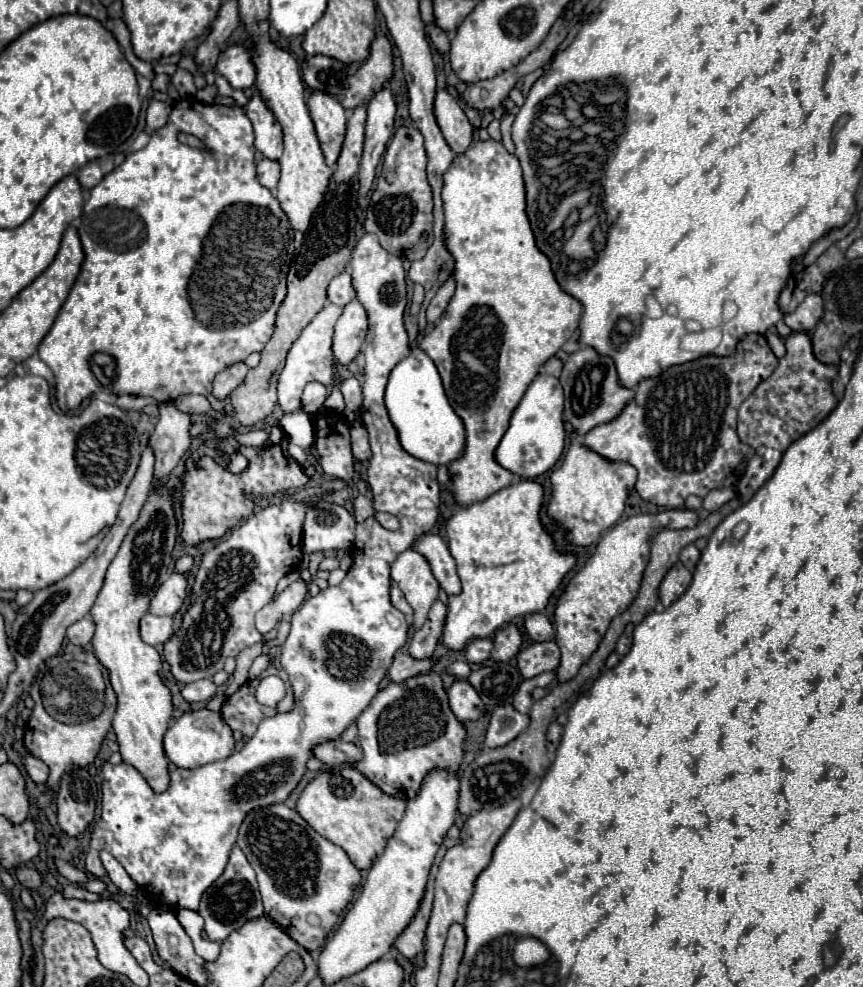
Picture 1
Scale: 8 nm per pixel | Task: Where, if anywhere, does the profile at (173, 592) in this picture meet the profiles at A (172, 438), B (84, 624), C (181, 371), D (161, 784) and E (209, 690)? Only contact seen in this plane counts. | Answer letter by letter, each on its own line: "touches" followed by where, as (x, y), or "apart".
A: apart
B: apart
C: apart
D: touches (156, 591)
E: apart

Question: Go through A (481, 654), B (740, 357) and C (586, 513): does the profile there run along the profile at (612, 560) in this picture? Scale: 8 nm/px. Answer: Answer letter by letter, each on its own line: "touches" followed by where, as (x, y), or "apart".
A: apart
B: touches (671, 508)
C: touches (606, 530)

